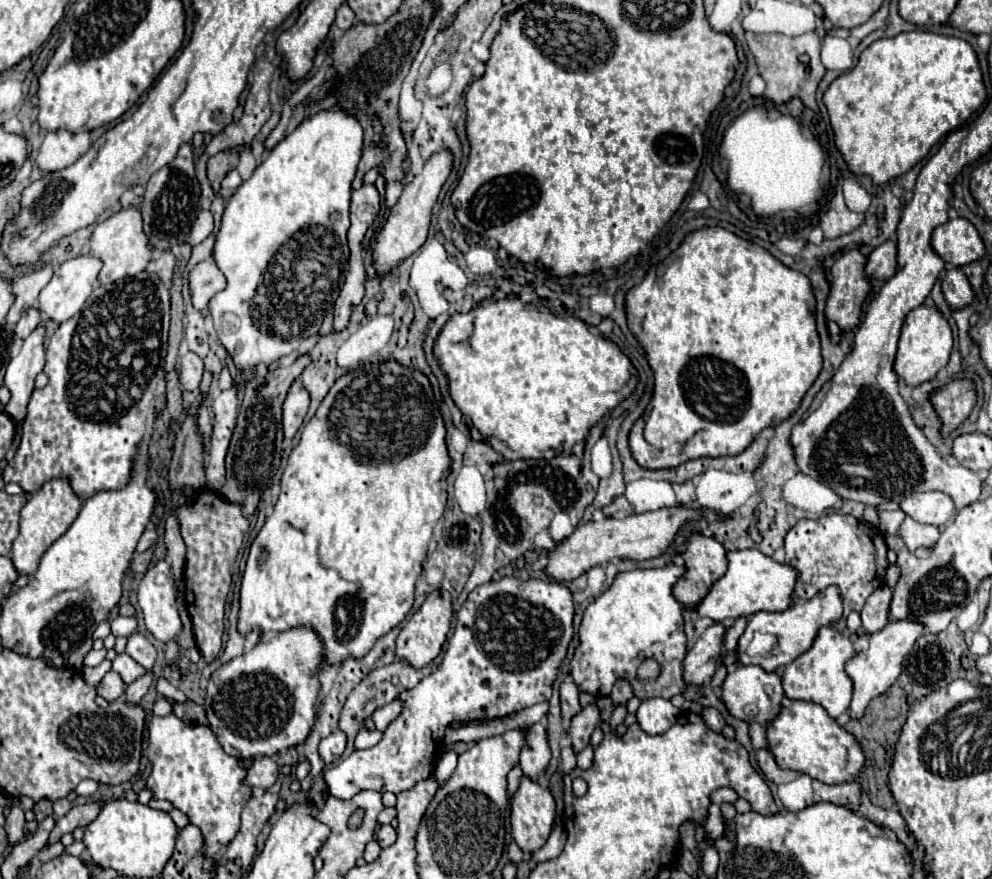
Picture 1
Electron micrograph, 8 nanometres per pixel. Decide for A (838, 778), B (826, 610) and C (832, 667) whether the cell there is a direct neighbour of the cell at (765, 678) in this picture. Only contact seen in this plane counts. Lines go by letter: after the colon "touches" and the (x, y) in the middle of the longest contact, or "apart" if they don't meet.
A: touches (779, 711)
B: touches (759, 666)
C: touches (782, 684)

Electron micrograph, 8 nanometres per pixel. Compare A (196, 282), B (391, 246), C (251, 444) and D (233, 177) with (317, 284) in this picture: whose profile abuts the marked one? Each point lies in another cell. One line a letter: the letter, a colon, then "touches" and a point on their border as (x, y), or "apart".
A: touches (225, 285)
B: apart
C: touches (258, 365)
D: touches (234, 190)

